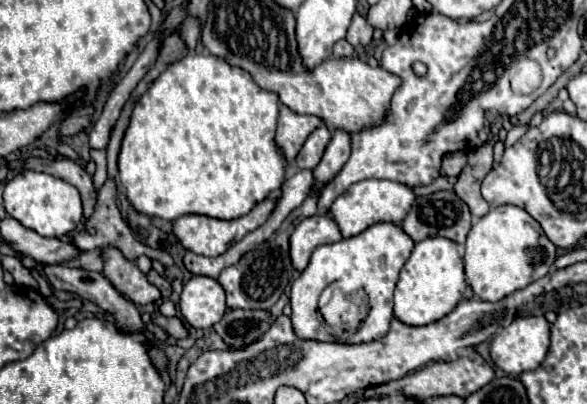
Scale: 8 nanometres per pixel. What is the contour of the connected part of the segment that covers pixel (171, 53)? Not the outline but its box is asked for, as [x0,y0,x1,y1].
[133,32,187,100]

